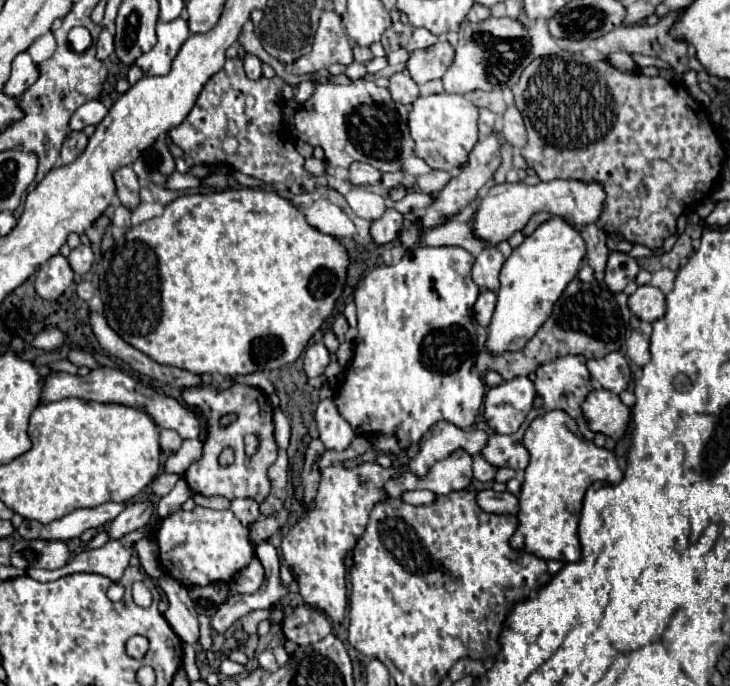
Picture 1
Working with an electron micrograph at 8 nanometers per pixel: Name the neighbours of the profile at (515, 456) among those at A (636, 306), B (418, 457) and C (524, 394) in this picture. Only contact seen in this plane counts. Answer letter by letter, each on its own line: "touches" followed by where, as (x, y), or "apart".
A: apart
B: touches (485, 444)
C: touches (517, 429)

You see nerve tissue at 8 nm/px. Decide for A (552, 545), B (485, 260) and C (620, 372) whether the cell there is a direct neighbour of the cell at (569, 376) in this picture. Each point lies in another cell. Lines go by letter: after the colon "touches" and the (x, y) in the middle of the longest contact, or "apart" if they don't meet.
A: touches (572, 419)
B: apart
C: touches (589, 372)

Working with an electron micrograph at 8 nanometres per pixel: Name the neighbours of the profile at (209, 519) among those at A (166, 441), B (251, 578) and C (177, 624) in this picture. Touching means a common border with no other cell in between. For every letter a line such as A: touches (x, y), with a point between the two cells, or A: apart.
A: apart
B: touches (241, 569)
C: touches (175, 579)

